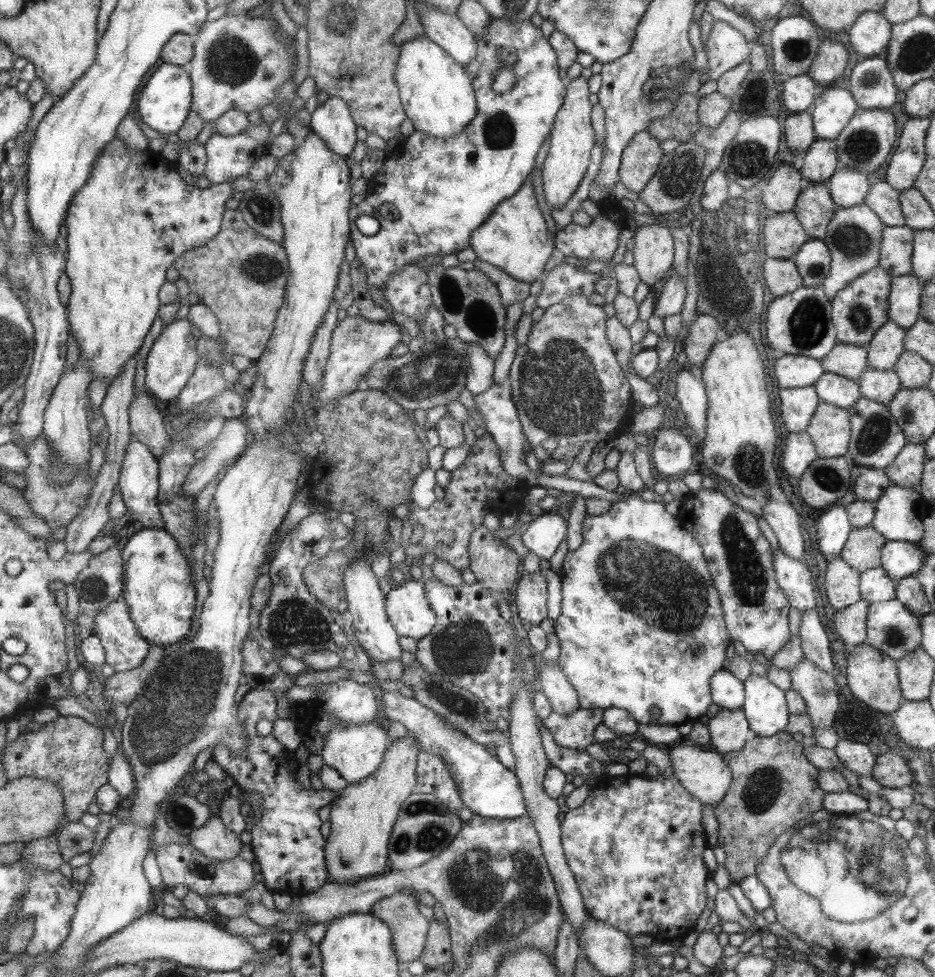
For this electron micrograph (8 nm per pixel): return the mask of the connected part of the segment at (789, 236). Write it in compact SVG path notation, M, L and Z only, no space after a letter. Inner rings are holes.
M793 211L770 213L764 222L764 252L768 258L794 258L810 239Z

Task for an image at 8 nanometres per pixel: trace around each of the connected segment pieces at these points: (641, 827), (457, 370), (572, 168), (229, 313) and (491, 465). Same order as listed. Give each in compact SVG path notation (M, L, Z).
M605 775L581 806L565 810L561 822L563 851L582 893L588 916L620 930L630 939L641 934L656 942L672 942L682 940L682 936L694 931L696 920L708 900L708 868L702 862L702 850L708 846L700 820L700 801L674 776L658 775L652 782L644 777Z
M446 338L442 345L428 341L417 351L409 351L394 358L383 358L361 376L360 388L379 390L393 395L402 407L411 412L417 408L429 411L457 400L467 388L467 374L469 374L467 343L458 338Z
M582 76L572 79L569 93L566 94L565 105L558 113L554 132L550 134L550 149L543 164L543 189L548 206L557 209L564 206L578 190L584 178L590 152L594 148L594 130L592 130L592 104L588 100L588 80Z
M238 208L226 209L221 233L204 246L183 254L174 268L219 320L219 338L226 340L226 357L240 354L257 362L273 336L279 310L285 304L291 268L284 244L257 234Z
M486 433L480 438L476 437L476 446L472 448L466 461L451 473L450 482L443 489L445 493L444 498L437 500L428 509L420 509L413 505L409 519L412 524L419 522L424 528L424 537L420 541L420 546L427 548L428 552L436 555L437 559L442 560L442 562L448 562L462 574L469 569L469 538L472 536L473 530L483 524L484 514L486 514L484 506L488 505L490 512L495 514L518 511L524 504L518 503L516 496L524 494L528 489L525 481L520 481L504 471L502 458L500 457L500 448L494 442L492 436Z

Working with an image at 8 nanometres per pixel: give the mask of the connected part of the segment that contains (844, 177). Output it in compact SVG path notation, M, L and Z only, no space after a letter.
M840 166L826 182L839 208L852 208L865 202L870 182L864 173Z

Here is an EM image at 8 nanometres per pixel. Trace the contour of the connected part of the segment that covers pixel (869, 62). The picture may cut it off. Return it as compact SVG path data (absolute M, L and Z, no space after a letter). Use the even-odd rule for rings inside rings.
M884 56L861 58L852 69L846 86L860 104L860 108L890 108L896 104L893 73Z

